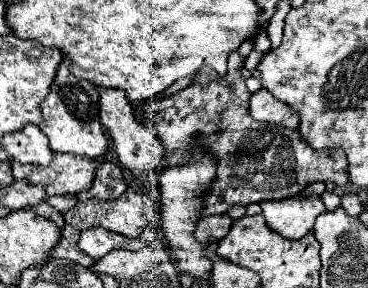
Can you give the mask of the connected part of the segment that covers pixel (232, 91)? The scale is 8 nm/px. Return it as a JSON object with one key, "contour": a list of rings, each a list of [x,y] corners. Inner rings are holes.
{"contour":[[[239,52],[229,56],[227,74],[220,76],[211,68],[198,72],[189,88],[179,94],[155,100],[145,108],[145,118],[157,130],[161,142],[165,144],[165,158],[161,166],[179,164],[189,156],[193,142],[201,142],[219,160],[215,186],[211,194],[203,198],[203,216],[225,214],[231,204],[249,206],[263,200],[281,200],[301,192],[301,186],[313,182],[333,182],[335,186],[345,186],[347,160],[343,152],[315,152],[297,130],[283,128],[277,124],[263,124],[251,118],[249,98],[251,92],[245,86],[241,68],[245,58]]]}

